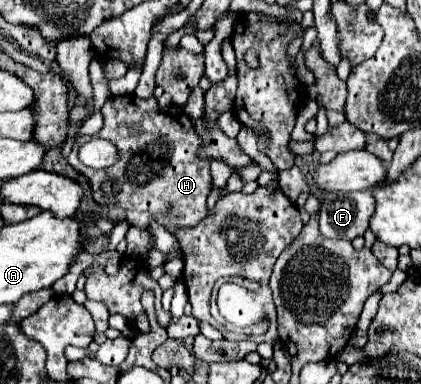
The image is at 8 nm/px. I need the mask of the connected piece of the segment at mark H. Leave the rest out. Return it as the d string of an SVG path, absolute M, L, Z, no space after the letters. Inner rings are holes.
M134 94L126 96L110 96L102 106L104 126L96 134L98 138L110 140L118 148L118 162L104 170L92 170L84 166L78 158L78 150L88 138L78 138L68 156L68 162L82 174L88 176L92 184L94 200L106 206L120 206L126 210L148 210L158 216L158 222L172 232L178 226L194 226L206 214L206 198L212 192L212 174L210 160L200 158L202 138L196 134L192 120L178 106L160 108L158 100L138 98ZM106 180L114 180L120 184L116 196L102 196L102 184ZM168 204L172 206L168 214Z

